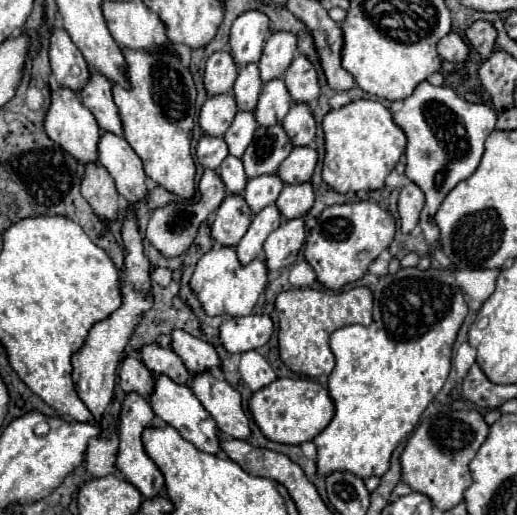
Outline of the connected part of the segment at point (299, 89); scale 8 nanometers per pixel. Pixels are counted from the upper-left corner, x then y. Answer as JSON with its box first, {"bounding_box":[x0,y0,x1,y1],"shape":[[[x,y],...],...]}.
{"bounding_box":[283,57,319,105],"shape":[[[297,57],[289,65],[289,69],[283,75],[285,87],[289,91],[289,97],[293,103],[307,103],[311,105],[319,97],[319,83],[317,83],[317,71],[309,63],[307,57]]]}

